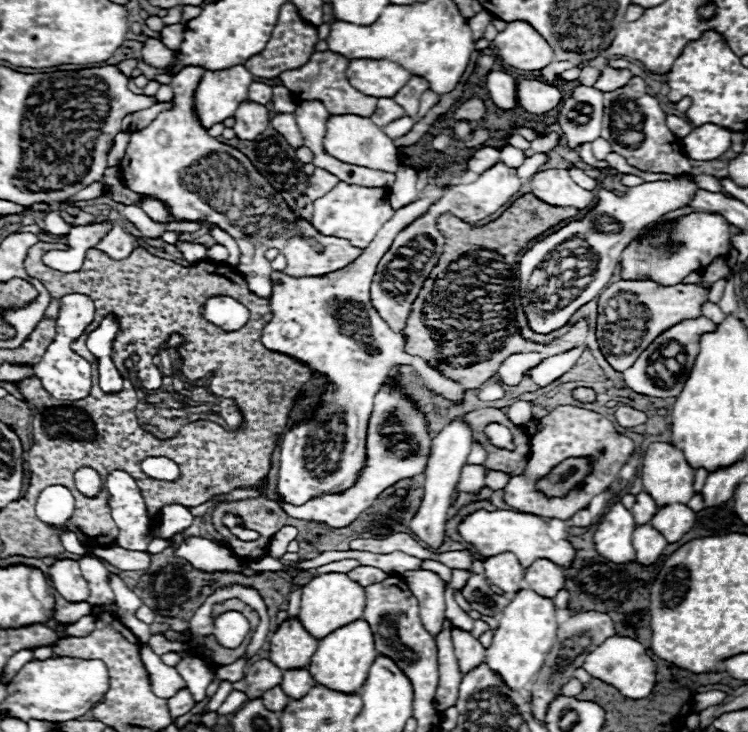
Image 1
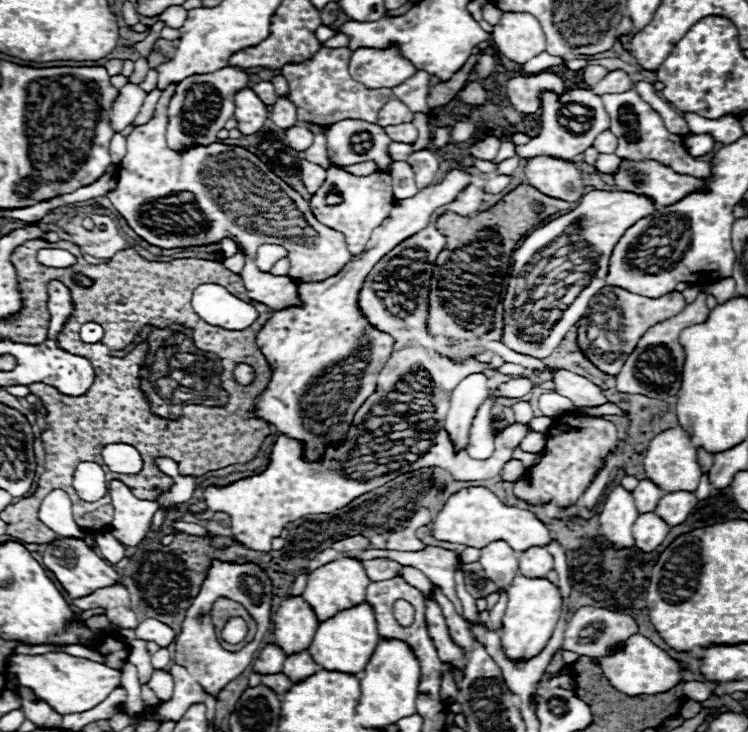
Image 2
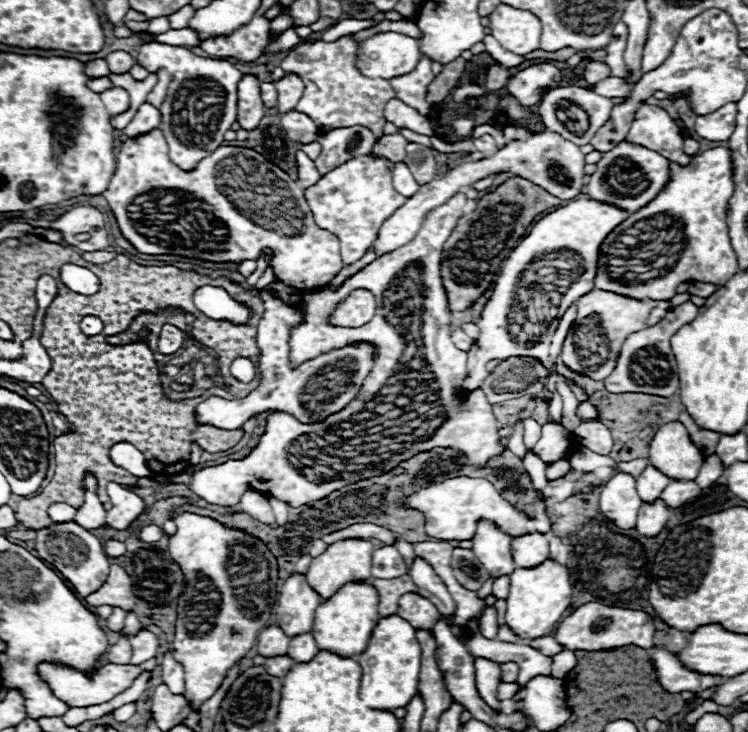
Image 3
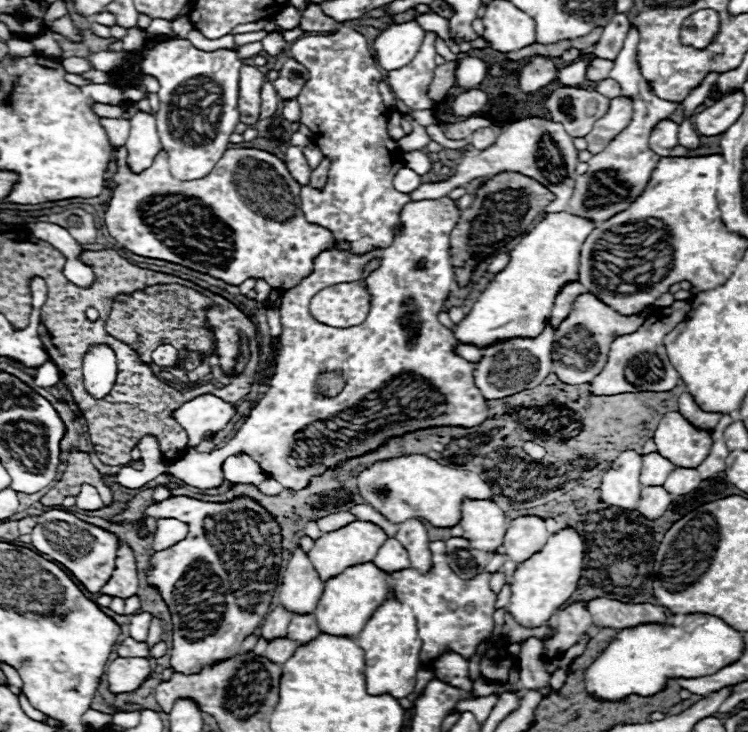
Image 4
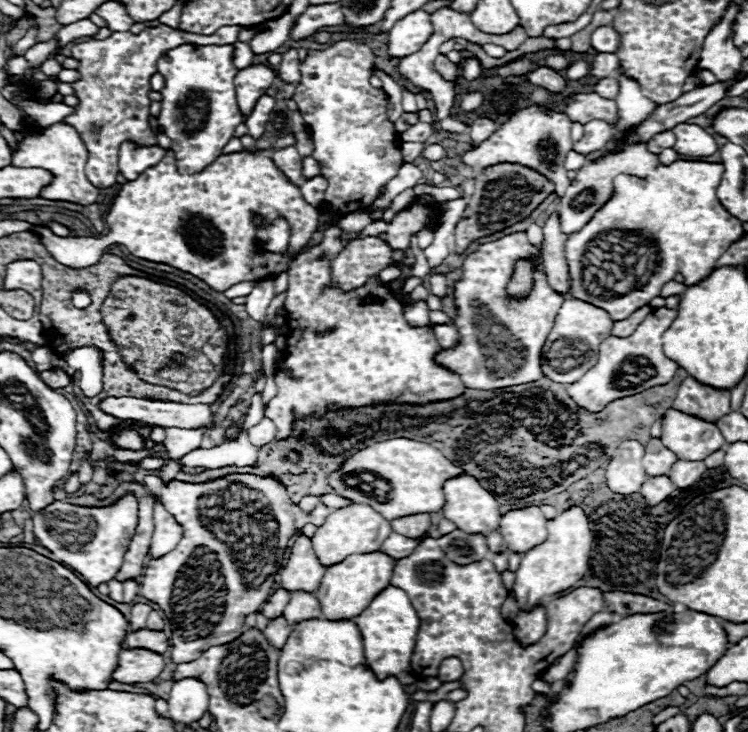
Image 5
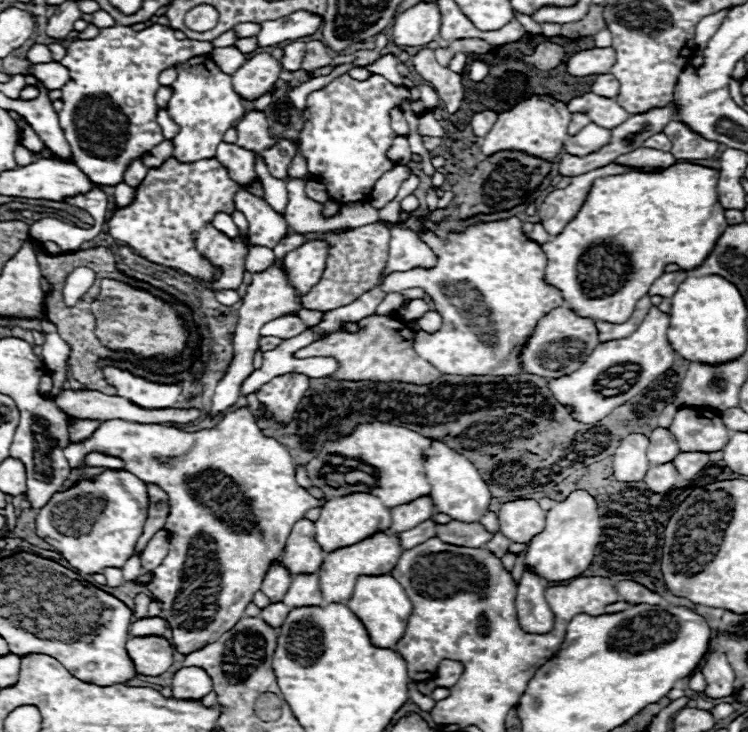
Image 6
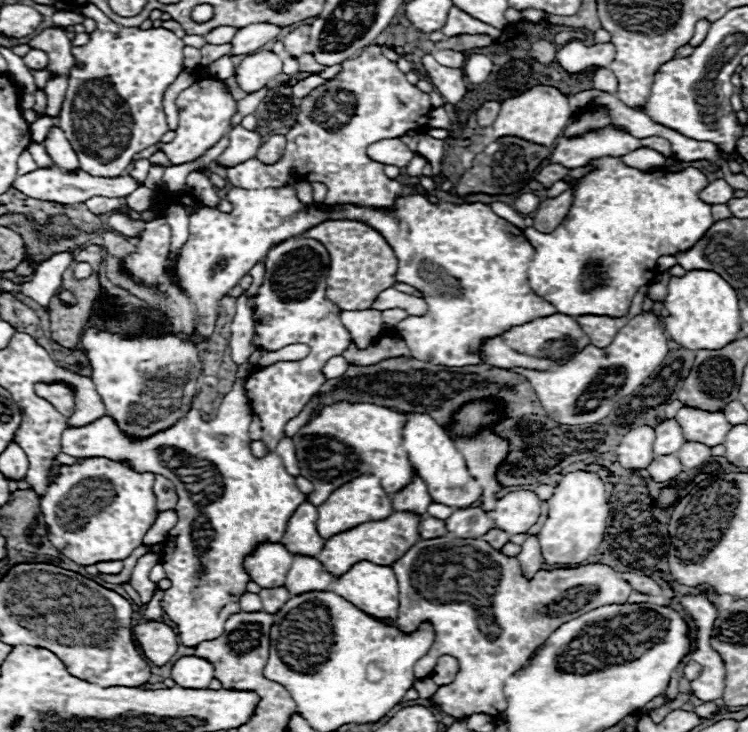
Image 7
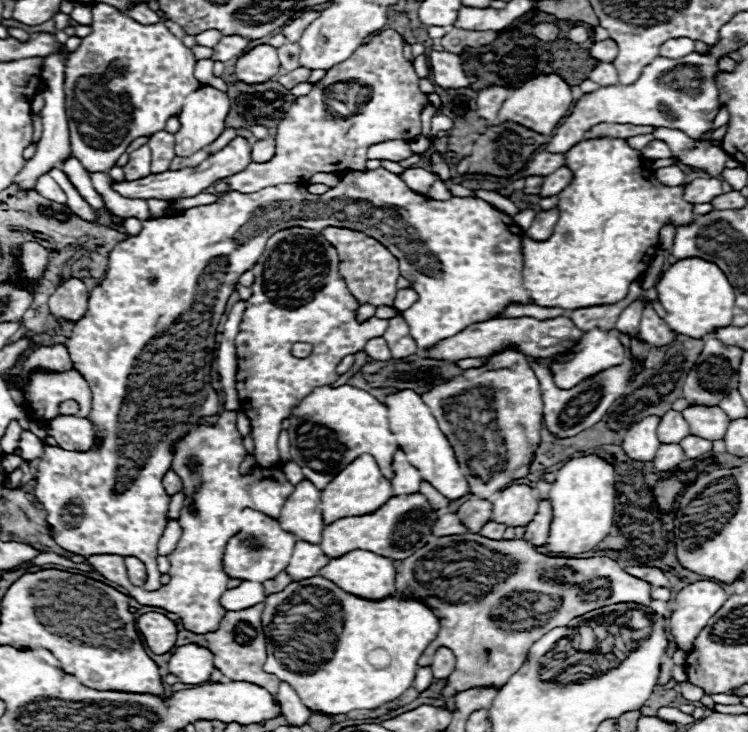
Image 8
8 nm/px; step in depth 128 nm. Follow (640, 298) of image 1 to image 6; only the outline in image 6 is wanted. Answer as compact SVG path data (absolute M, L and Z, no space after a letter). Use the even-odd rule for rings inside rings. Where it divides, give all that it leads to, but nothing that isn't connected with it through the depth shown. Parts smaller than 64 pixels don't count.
M556 308L538 320L534 332L526 340L522 348L520 362L522 370L530 374L538 374L542 378L560 378L562 374L570 374L590 356L590 352L598 346L598 330L592 318L582 318L570 312L568 308ZM562 340L562 342L560 342Z

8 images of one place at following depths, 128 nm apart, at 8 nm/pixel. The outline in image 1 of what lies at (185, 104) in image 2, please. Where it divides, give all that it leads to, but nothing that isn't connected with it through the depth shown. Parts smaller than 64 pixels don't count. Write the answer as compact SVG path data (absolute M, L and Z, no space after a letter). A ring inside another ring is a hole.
M242 64L226 70L204 72L194 92L194 108L200 124L208 130L234 116L238 104L246 100L252 82L254 76Z

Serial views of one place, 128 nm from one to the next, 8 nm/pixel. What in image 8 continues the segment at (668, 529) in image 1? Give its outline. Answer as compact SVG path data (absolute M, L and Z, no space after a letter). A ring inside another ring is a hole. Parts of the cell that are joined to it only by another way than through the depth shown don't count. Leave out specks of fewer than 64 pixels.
M686 436L686 440L682 440L682 450L686 452L688 458L700 458L702 454L712 450L712 442L710 440L702 440L700 436Z

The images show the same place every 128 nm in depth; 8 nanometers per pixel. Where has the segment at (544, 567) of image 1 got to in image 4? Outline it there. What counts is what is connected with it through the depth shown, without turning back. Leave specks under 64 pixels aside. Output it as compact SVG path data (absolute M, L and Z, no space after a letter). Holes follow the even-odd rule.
M518 516L510 522L504 536L504 552L510 560L528 560L534 552L540 552L548 540L548 530L544 520L538 516Z

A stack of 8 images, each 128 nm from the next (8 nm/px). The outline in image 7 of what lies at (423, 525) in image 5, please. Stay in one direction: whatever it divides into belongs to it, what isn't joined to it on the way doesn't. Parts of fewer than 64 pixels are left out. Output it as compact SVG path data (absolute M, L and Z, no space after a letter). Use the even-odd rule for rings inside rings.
M418 474L412 478L412 482L406 488L402 488L402 492L396 492L392 496L394 510L412 510L418 514L424 514L426 508L430 506L430 502L432 502L432 498L428 494L428 488L420 480Z

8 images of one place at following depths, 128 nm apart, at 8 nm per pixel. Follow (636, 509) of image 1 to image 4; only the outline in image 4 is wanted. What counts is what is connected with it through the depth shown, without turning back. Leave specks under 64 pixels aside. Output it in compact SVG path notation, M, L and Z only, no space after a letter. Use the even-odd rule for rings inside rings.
M650 452L644 456L640 482L644 486L662 486L672 470L674 470L674 464L670 460L660 456L658 452Z

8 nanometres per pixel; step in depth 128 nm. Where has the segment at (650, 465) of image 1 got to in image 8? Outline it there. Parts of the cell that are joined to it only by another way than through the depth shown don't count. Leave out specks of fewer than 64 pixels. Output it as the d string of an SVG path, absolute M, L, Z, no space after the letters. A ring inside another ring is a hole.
M686 408L682 410L682 416L686 418L690 432L694 436L702 436L706 440L720 440L726 434L726 428L730 424L730 418L722 408Z

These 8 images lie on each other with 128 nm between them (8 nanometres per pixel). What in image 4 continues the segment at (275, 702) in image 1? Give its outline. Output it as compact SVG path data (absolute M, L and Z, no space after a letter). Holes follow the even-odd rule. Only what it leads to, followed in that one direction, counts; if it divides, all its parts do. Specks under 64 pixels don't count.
M274 638L266 646L266 656L276 664L284 664L294 654L294 650L296 650L294 640L290 640L290 638Z

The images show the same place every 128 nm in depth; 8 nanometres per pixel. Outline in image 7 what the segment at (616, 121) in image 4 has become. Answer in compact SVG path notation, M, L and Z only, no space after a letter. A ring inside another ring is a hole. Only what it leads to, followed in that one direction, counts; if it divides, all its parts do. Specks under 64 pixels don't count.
M610 126L600 132L592 132L582 138L574 138L574 140L562 138L546 162L548 164L566 164L566 168L580 168L590 158L622 156L626 152L632 152L634 148L642 148L640 138L634 138L624 132L616 132Z

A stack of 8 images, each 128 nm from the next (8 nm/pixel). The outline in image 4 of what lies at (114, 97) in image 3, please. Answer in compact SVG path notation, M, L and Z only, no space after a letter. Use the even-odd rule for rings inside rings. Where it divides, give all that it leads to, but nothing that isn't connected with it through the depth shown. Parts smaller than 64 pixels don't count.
M86 84L86 86L80 86L80 90L86 96L90 96L94 102L109 105L118 105L122 101L139 101L143 97L143 93L135 88L122 90L106 84Z

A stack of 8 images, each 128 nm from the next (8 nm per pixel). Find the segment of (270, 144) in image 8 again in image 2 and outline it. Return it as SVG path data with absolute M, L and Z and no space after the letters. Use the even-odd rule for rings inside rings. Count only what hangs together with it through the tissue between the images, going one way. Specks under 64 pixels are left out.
M302 160L300 168L302 168L302 182L306 184L306 190L310 194L314 194L322 186L322 182L326 180L326 170L318 164L308 162L308 160Z

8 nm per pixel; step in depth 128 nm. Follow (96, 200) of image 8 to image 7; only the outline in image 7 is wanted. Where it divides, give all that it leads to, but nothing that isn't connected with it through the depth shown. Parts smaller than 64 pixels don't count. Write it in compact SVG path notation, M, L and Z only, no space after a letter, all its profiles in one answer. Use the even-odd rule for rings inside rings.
M50 128L44 146L46 146L50 158L54 160L54 164L60 166L62 170L68 170L68 172L80 170L76 152L72 150L70 142L66 140L66 136L64 136L64 132L60 128Z

